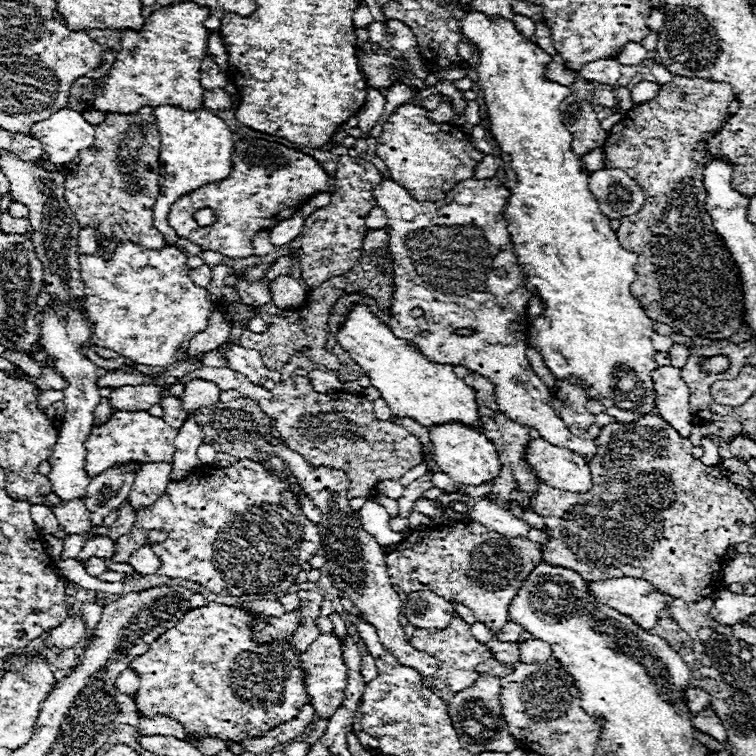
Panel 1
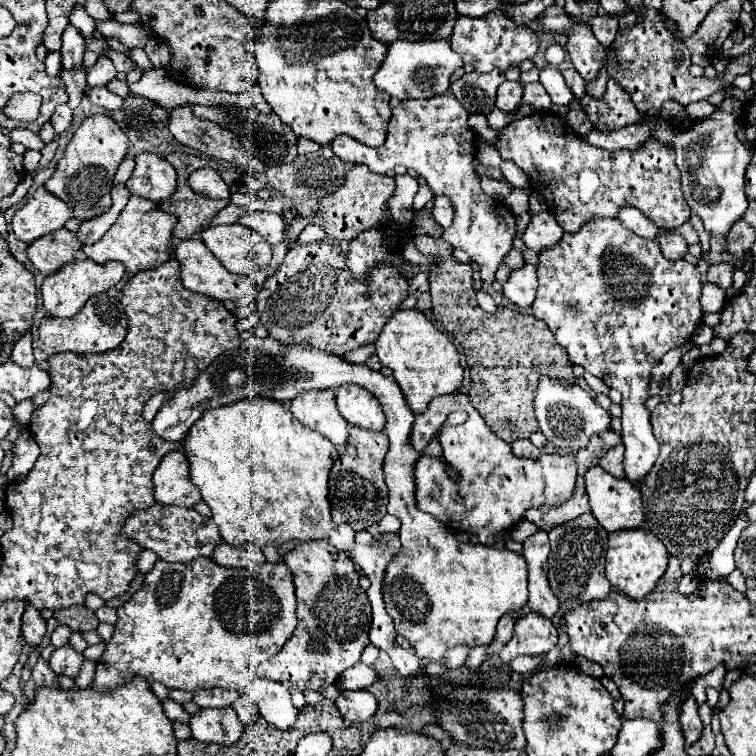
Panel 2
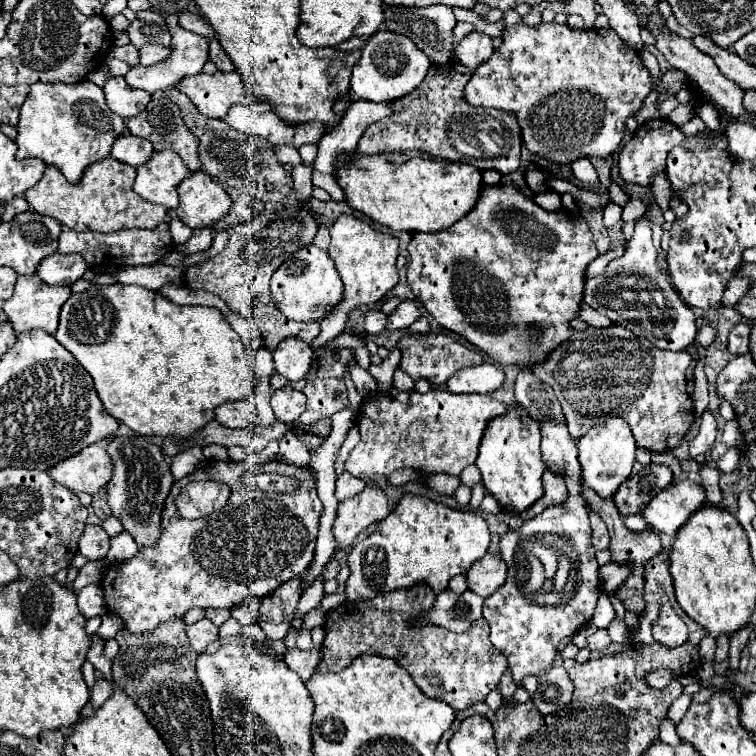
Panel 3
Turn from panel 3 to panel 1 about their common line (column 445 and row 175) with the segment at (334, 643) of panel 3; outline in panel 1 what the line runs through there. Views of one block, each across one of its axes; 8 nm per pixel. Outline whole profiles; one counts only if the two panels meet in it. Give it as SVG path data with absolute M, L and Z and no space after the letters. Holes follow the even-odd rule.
M674 76L668 84L660 86L660 92L656 98L644 102L644 104L636 104L626 116L624 120L620 120L610 132L608 132L608 142L604 142L602 150L604 150L604 168L622 168L624 172L630 174L630 178L634 178L640 188L644 190L644 206L640 212L636 212L636 216L624 218L620 228L616 230L618 242L620 246L624 246L626 250L632 250L638 256L638 278L632 284L632 294L634 298L644 306L644 312L648 314L648 318L652 318L654 322L662 322L668 324L676 334L684 334L684 336L702 336L702 338L710 338L710 340L724 340L732 334L736 334L742 328L742 288L740 288L740 278L738 278L738 270L732 262L732 256L728 252L728 248L724 246L722 238L716 234L714 226L712 226L712 218L710 214L704 210L706 204L706 190L702 184L702 170L704 170L704 162L708 160L708 152L706 150L706 140L712 138L718 130L722 130L722 126L726 124L726 120L730 118L728 114L728 104L734 100L734 92L732 86L726 82L712 82L712 80L704 80L704 78L686 78L686 76Z

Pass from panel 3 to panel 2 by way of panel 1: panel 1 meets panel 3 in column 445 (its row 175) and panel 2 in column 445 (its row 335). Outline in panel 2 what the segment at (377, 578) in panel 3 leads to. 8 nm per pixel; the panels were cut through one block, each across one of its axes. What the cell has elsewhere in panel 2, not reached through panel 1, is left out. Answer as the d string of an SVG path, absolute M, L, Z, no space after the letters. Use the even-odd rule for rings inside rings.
M252 336L232 352L218 356L198 374L194 384L168 390L168 400L162 404L150 426L158 438L178 442L208 408L258 396L286 402L306 390L326 390L342 384L358 384L372 392L386 414L384 432L390 438L390 450L384 460L388 512L400 518L402 552L386 566L382 594L396 632L410 642L418 658L428 660L440 660L446 650L458 644L480 646L492 642L500 616L504 612L520 610L528 600L526 562L522 554L506 548L458 542L452 530L416 508L412 464L418 458L418 452L408 446L414 412L408 408L404 394L392 378L370 370L366 364L348 364L338 356L320 352L308 344L280 344L274 338Z

